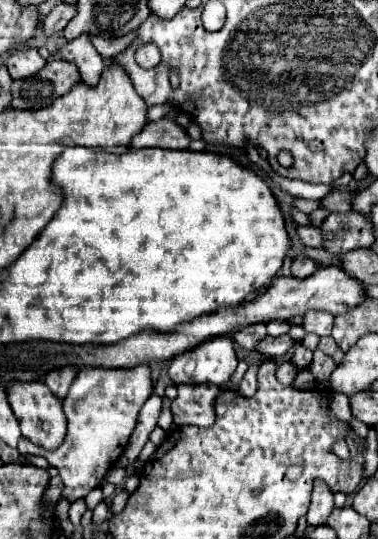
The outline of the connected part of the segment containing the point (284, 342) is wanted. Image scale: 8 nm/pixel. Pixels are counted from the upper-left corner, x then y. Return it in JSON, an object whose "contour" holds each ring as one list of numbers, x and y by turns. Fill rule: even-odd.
{"contour":[[283,334,283,336,277,336,277,338,273,338,273,336,263,338,259,342,257,350,265,356,283,356,293,346,295,346,295,340,289,334]]}

